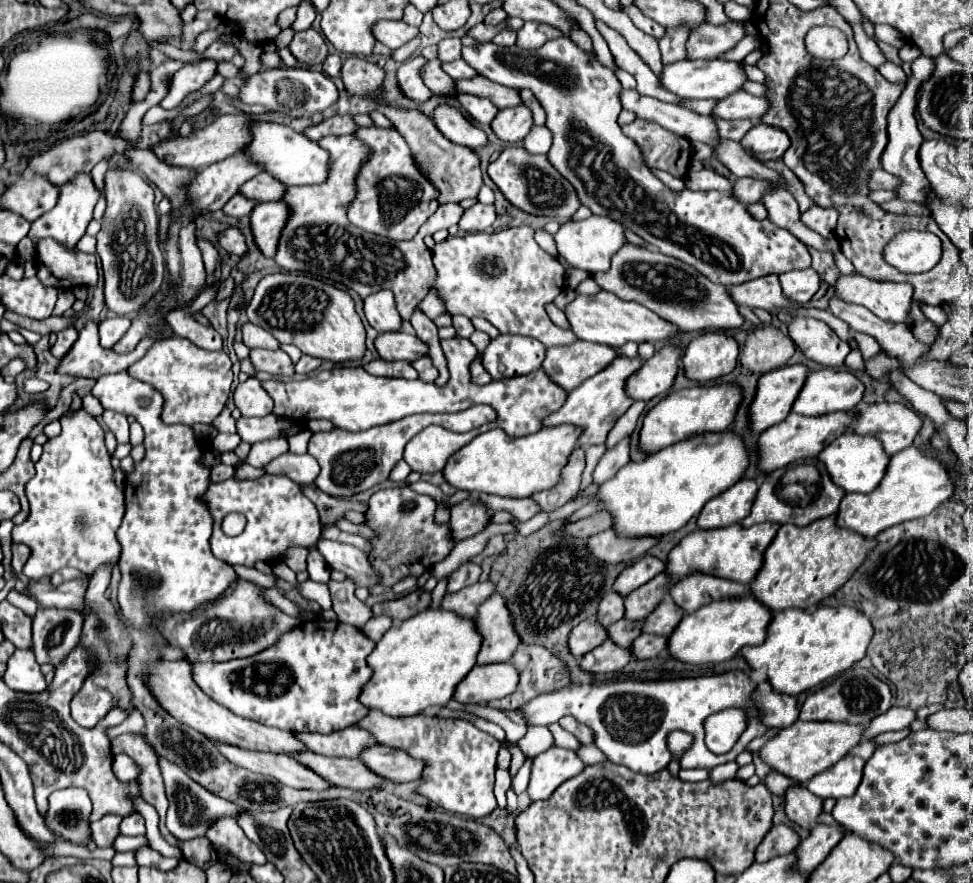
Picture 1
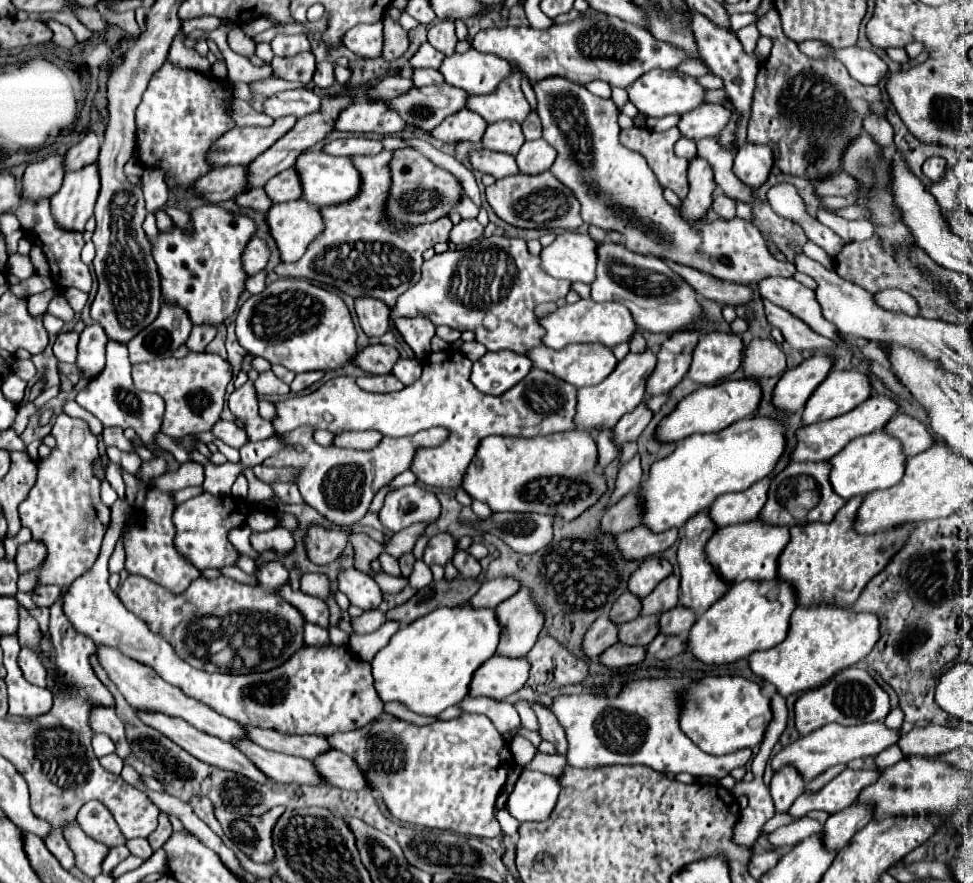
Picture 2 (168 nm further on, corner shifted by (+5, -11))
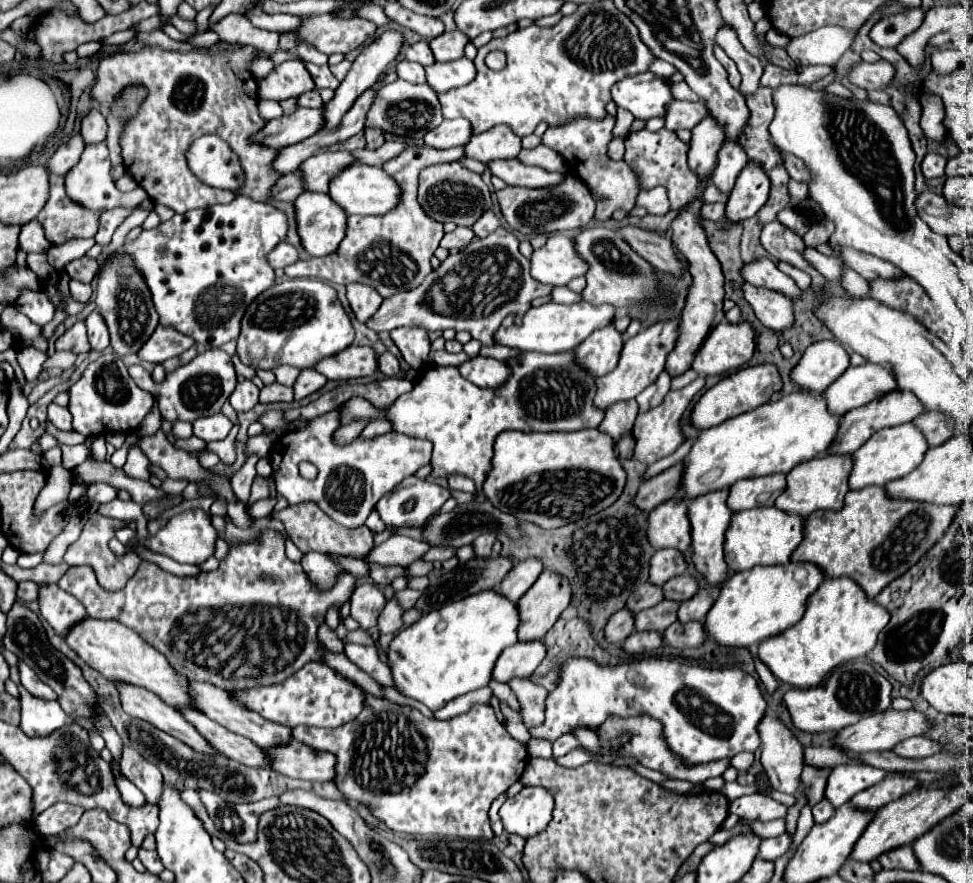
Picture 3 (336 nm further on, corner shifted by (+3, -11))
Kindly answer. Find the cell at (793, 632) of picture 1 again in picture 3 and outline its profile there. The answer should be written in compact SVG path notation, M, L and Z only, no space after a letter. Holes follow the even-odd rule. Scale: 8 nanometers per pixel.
M825 578L809 596L805 616L777 640L759 644L757 656L779 682L795 688L813 688L839 664L865 656L877 642L877 634L889 622L889 612L871 602L851 578Z

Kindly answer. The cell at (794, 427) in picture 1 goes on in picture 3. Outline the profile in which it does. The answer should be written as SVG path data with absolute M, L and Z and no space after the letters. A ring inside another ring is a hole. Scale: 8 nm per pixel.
M893 390L889 394L885 394L879 400L873 400L867 406L861 406L857 410L849 410L847 414L841 416L839 420L839 430L835 434L835 440L831 442L831 446L827 448L827 454L853 454L857 448L861 448L871 434L875 434L881 428L889 428L889 426L899 426L905 422L911 422L913 418L917 418L923 412L921 402L917 400L917 396L913 396L911 392L905 390Z

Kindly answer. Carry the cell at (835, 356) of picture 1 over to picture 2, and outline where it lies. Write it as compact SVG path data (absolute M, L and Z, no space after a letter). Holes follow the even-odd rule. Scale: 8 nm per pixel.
M763 300L765 306L765 316L771 326L779 328L791 348L797 350L829 350L833 348L833 340L827 340L825 336L819 336L813 332L803 320L795 318L791 312L785 308L779 308L777 304L771 304L769 300Z

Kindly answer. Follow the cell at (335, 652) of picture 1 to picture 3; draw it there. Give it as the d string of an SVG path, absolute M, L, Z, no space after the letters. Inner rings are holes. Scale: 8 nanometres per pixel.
M309 662L299 672L289 676L281 684L257 686L245 690L229 692L237 702L241 702L247 710L257 712L269 722L283 724L289 728L295 726L317 726L317 728L337 728L359 716L365 706L365 690L357 686L353 680L341 676L325 662Z

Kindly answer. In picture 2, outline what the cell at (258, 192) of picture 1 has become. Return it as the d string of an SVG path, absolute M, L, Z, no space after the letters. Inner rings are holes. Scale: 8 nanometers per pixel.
M293 166L287 168L285 172L279 172L279 176L273 176L265 184L265 190L275 204L297 200L303 196L303 186L299 184L299 174L295 172Z

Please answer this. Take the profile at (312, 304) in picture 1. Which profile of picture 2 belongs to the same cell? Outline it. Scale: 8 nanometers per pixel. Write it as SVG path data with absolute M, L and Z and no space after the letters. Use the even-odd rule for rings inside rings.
M279 278L261 294L251 296L237 314L237 340L251 356L263 356L299 374L309 370L337 370L351 362L357 332L345 302L321 286L297 278Z

